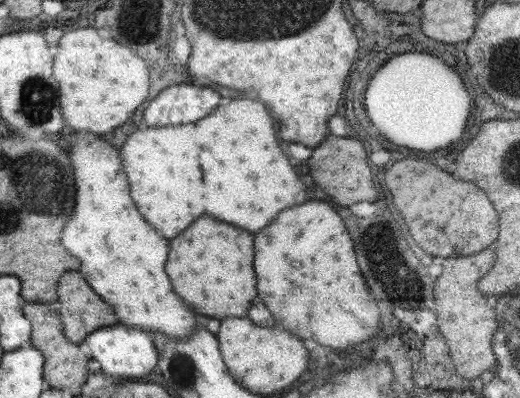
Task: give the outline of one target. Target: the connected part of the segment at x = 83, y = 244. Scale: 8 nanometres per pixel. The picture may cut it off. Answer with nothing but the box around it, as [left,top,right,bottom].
[61,137,195,338]

